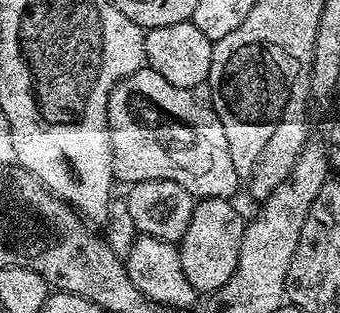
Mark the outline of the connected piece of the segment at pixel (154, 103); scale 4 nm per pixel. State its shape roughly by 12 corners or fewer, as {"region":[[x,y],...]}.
{"region":[[142,68],[108,94],[112,172],[241,189],[226,128]]}

